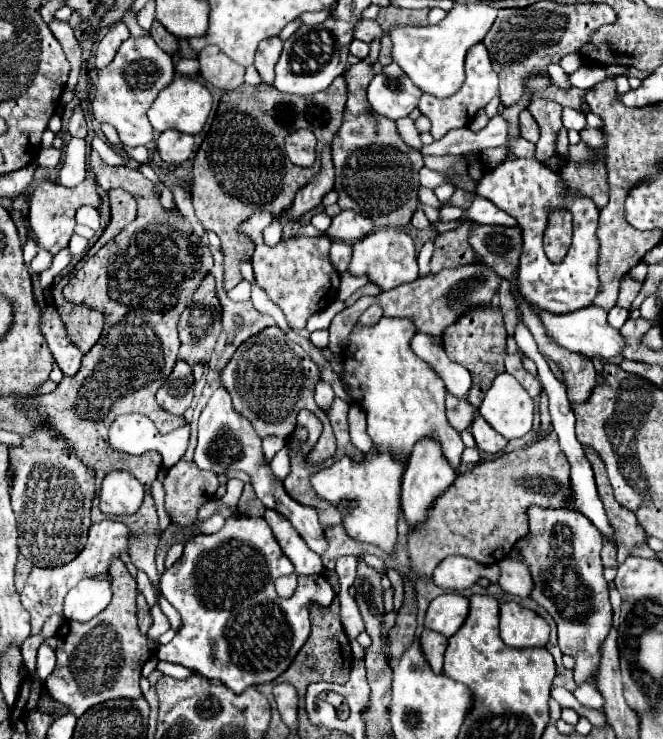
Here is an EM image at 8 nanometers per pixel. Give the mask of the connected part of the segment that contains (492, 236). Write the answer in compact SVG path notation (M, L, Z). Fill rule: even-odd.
M478 225L470 235L470 245L482 261L486 261L504 279L508 279L518 269L518 257L522 251L522 227Z

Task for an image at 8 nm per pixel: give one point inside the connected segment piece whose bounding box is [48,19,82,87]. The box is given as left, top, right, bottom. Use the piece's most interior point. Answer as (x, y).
(62, 31)

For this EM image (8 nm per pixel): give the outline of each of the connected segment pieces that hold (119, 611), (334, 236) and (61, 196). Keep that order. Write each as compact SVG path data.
M118 559L112 563L110 575L114 577L110 605L86 623L66 621L56 633L56 669L44 685L50 697L66 705L74 715L82 715L86 709L108 699L142 697L138 685L140 665L156 653L156 645L136 625L134 577Z
M342 211L332 219L326 237L332 241L358 241L372 233L372 229L374 225L368 217L362 217L356 211Z
M86 177L80 185L68 189L68 187L62 187L60 183L54 183L54 181L42 181L36 191L32 193L32 199L30 199L30 211L28 211L28 223L30 223L30 229L38 241L38 245L46 251L50 251L52 255L56 255L60 249L64 249L74 233L74 215L76 215L76 209L82 207L82 205L92 205L92 207L98 207L100 199L98 199L98 187L96 187L96 181Z

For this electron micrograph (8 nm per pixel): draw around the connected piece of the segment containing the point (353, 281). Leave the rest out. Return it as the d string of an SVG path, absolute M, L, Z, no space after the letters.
M348 271L342 273L342 285L340 285L340 289L338 289L338 299L346 301L346 299L356 291L356 289L360 289L360 287L366 285L366 283L368 283L368 279L354 277L354 275L350 275Z

